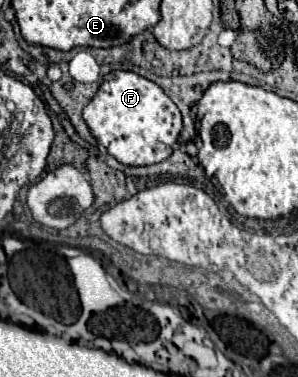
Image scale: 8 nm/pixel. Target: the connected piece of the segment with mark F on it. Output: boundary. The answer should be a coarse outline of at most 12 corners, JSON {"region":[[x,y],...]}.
{"region":[[104,75],[84,107],[96,141],[122,165],[154,165],[182,131],[150,79]]}

